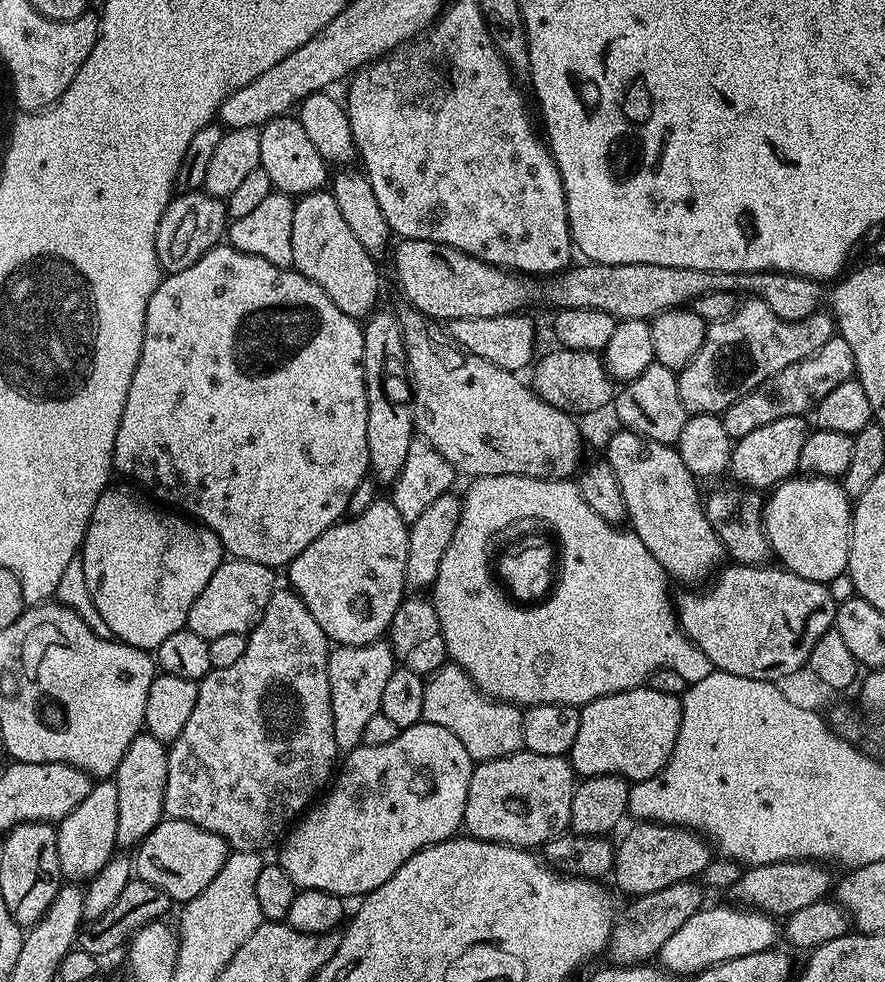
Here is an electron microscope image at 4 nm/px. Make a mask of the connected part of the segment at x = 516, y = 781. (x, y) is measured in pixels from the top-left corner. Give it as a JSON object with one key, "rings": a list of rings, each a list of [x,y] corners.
{"rings":[[[521,750],[493,760],[481,760],[473,767],[470,786],[466,794],[463,831],[478,840],[489,840],[495,844],[511,844],[525,850],[543,846],[555,836],[565,835],[570,828],[570,802],[578,783],[572,765],[563,756],[534,754]]]}

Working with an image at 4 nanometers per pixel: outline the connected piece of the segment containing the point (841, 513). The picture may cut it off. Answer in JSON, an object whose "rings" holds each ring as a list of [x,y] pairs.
{"rings":[[[797,474],[771,489],[764,505],[764,532],[772,547],[775,559],[788,571],[807,580],[827,584],[848,570],[848,541],[852,539],[852,509],[850,497],[844,492],[843,483],[830,476]]]}

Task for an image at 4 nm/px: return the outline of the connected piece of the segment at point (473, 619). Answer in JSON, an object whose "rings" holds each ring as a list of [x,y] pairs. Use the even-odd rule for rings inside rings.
{"rings":[[[478,476],[469,484],[472,485],[469,486],[468,493],[463,493],[462,496],[462,514],[458,518],[458,530],[454,530],[454,538],[450,538],[450,546],[446,546],[446,554],[442,554],[442,566],[438,566],[438,578],[432,583],[430,599],[438,614],[438,622],[442,626],[442,634],[451,663],[463,668],[465,674],[476,683],[476,687],[485,696],[491,696],[493,700],[502,700],[506,704],[517,706],[534,704],[583,706],[603,696],[647,685],[649,678],[659,668],[678,670],[678,674],[682,674],[682,678],[686,678],[689,686],[702,682],[702,678],[711,674],[714,669],[710,658],[706,658],[706,654],[702,654],[702,650],[698,650],[696,643],[680,629],[680,624],[676,621],[674,600],[671,595],[668,597],[670,577],[664,571],[664,567],[654,558],[654,554],[650,554],[650,550],[646,550],[646,546],[639,540],[635,532],[606,522],[606,518],[598,518],[598,514],[594,514],[594,510],[590,510],[590,502],[586,502],[586,498],[582,498],[579,483],[575,479],[543,480],[527,476],[525,480],[496,480],[493,476]],[[520,516],[524,516],[529,522],[541,520],[550,531],[560,535],[561,549],[559,548],[559,551],[562,553],[562,563],[558,568],[558,579],[555,581],[550,595],[531,606],[521,606],[509,599],[505,589],[499,583],[496,583],[495,580],[488,580],[490,569],[484,568],[484,564],[488,564],[488,540],[492,540],[492,532],[496,532],[496,528],[504,528],[504,524],[512,524],[512,520],[520,520]]]}

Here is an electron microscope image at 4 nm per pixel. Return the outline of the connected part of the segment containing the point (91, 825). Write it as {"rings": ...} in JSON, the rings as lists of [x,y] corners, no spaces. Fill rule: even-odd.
{"rings":[[[104,778],[93,783],[90,794],[56,828],[58,838],[58,862],[60,875],[68,882],[87,882],[92,879],[117,851],[118,834],[118,786],[111,779]]]}

